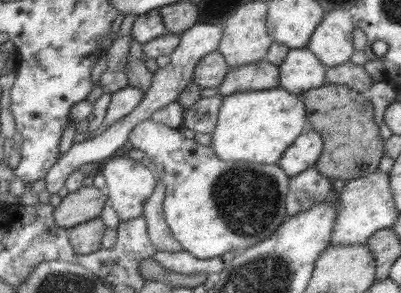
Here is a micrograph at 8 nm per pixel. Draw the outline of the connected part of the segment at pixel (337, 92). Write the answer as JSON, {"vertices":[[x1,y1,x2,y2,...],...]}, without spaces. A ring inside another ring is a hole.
{"vertices":[[326,83,317,88,310,88,300,94,303,100,307,124,322,138,322,151,315,161,314,168,330,180,340,178,348,181,365,176,377,169,379,158,384,155,384,140,379,136,378,126,373,122,373,102,367,101,360,92,342,84]]}

